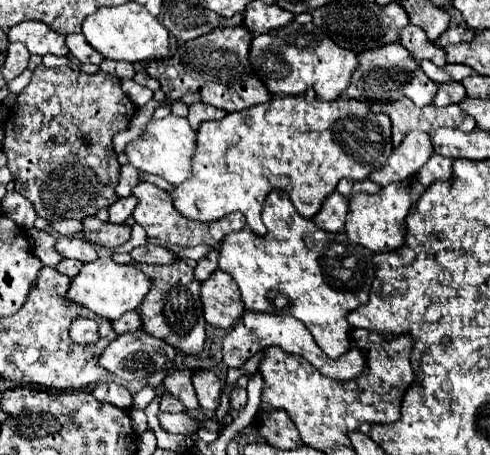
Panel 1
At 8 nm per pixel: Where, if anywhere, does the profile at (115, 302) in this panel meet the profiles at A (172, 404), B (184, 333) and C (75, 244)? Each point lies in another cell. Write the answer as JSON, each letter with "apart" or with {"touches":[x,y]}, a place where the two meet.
{"A":"apart","B":{"touches":[151,282]},"C":{"touches":[93,260]}}

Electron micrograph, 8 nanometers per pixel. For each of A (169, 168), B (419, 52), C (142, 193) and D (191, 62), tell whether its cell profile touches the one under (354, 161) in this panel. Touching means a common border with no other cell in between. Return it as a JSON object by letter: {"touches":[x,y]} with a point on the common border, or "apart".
{"A":{"touches":[191,162]},"B":"apart","C":{"touches":[193,219]},"D":{"touches":[251,106]}}

